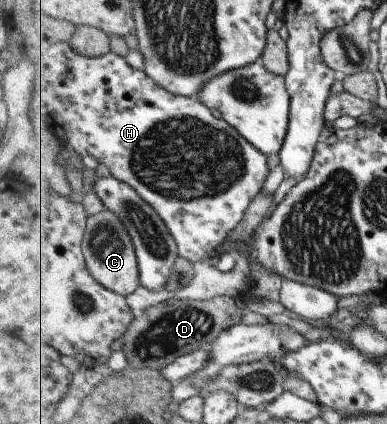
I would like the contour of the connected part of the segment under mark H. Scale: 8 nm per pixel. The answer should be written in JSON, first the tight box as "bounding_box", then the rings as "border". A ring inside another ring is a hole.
{"bounding_box":[27,42,270,262],"border":[[[58,42],[56,44],[36,45],[28,50],[27,54],[30,65],[36,65],[35,79],[32,91],[30,92],[29,105],[27,109],[28,119],[31,124],[40,127],[43,132],[48,133],[54,141],[55,148],[73,148],[78,151],[91,164],[96,162],[104,163],[116,179],[123,180],[124,183],[134,187],[158,213],[168,225],[176,243],[178,244],[179,257],[184,257],[190,262],[201,262],[208,257],[212,257],[218,251],[218,247],[226,240],[230,231],[234,231],[245,218],[246,210],[250,203],[262,192],[262,185],[266,177],[270,175],[268,169],[268,159],[265,152],[260,151],[258,147],[250,143],[237,130],[232,127],[224,118],[214,117],[211,109],[202,103],[198,98],[180,96],[168,91],[161,84],[156,83],[145,70],[139,71],[128,65],[128,61],[118,53],[110,52],[103,56],[90,57],[78,53],[70,42]]]}

